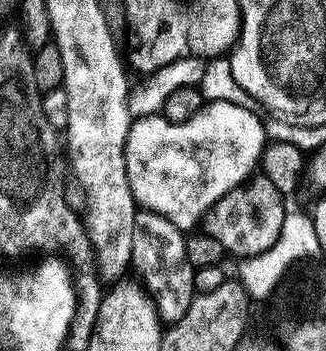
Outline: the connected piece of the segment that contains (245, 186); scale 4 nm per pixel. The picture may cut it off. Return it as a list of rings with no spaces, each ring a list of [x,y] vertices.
[[[256,173],[247,181],[240,184],[239,187],[230,189],[230,193],[226,193],[211,211],[204,216],[202,220],[203,234],[209,235],[214,241],[218,241],[218,245],[225,252],[233,251],[236,257],[245,257],[259,254],[273,245],[279,237],[279,231],[283,225],[283,219],[286,214],[284,207],[286,195],[279,192],[274,187],[273,182],[269,181],[263,173]]]

